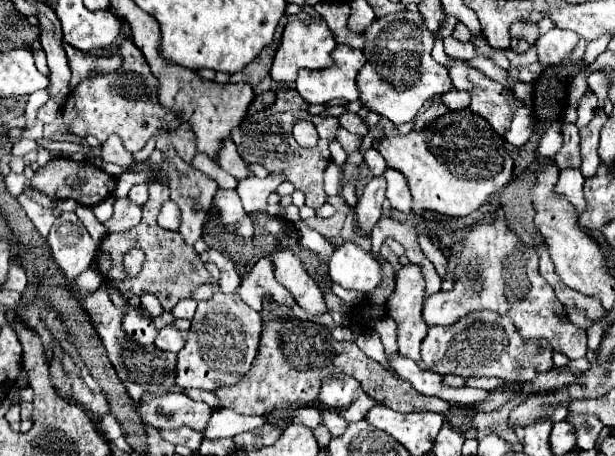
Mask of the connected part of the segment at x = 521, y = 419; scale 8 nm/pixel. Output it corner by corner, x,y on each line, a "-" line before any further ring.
557,389
557,391
551,391
549,395
529,395
521,405
517,405
509,413
507,427
515,429
515,427
531,425
539,419
549,419
555,405
559,405
563,401
569,401
569,399
573,399
569,389

